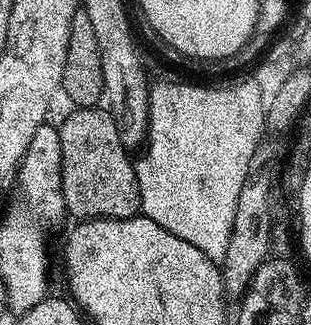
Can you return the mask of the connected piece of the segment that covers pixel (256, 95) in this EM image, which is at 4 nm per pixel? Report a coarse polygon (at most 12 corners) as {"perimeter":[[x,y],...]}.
{"perimeter":[[150,85],[140,213],[221,264],[267,126],[238,86]]}

